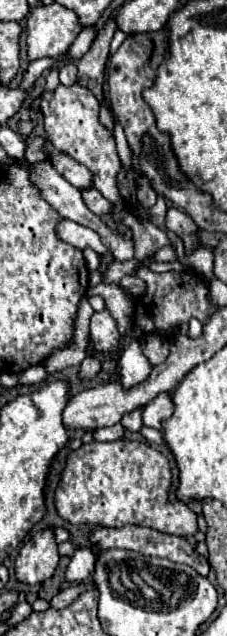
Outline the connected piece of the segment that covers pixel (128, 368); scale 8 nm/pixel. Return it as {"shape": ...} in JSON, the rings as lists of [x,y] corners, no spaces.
{"shape":[[[132,339],[130,345],[126,347],[124,357],[120,359],[120,367],[122,367],[122,371],[120,371],[120,381],[122,381],[124,387],[132,387],[132,385],[140,383],[140,377],[142,377],[142,375],[146,375],[146,377],[150,375],[152,365],[150,365],[150,361],[144,357],[138,339]]]}

